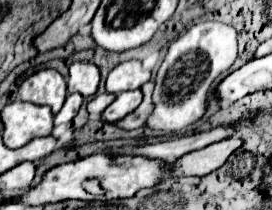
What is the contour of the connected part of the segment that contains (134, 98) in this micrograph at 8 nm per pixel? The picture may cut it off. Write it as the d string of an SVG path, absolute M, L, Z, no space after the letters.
M128 90L116 96L116 100L104 110L102 120L104 122L116 122L122 120L126 114L130 114L132 110L136 110L142 102L142 90Z

